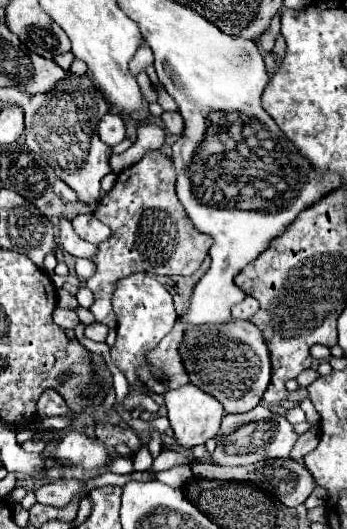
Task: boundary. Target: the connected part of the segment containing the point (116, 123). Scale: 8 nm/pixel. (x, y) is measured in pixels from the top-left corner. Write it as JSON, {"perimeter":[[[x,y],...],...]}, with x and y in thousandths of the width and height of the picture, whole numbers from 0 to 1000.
{"perimeter":[[[317,212],[305,216],[288,234],[282,234],[282,257],[300,272],[311,276],[334,276],[357,265],[363,257],[363,242],[357,242],[357,231],[352,223],[334,216],[334,212]]]}

